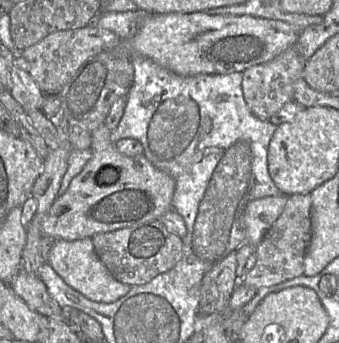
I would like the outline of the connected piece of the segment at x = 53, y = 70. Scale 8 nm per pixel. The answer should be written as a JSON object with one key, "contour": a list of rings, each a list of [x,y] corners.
{"contour":[[[91,23],[82,28],[49,34],[38,43],[22,50],[22,57],[29,63],[29,74],[39,89],[45,95],[59,95],[65,84],[87,60],[102,51],[115,49],[121,41],[112,31]]]}

